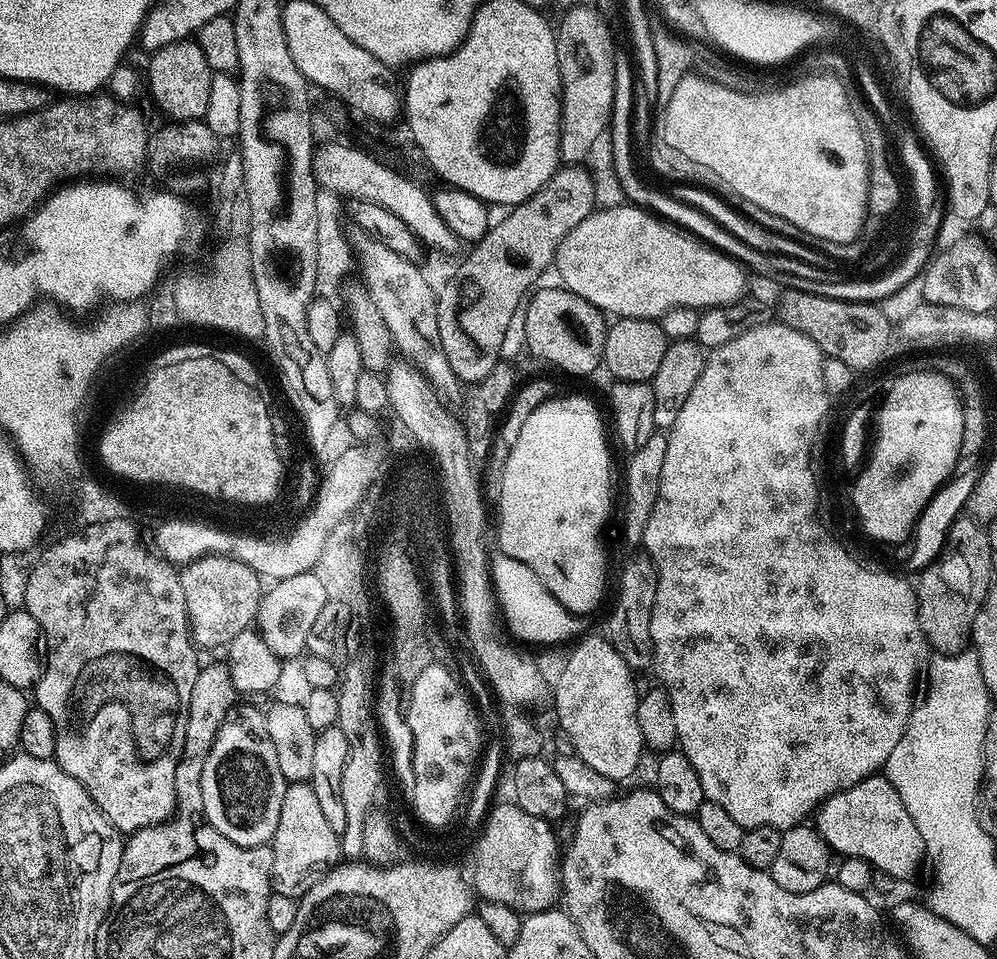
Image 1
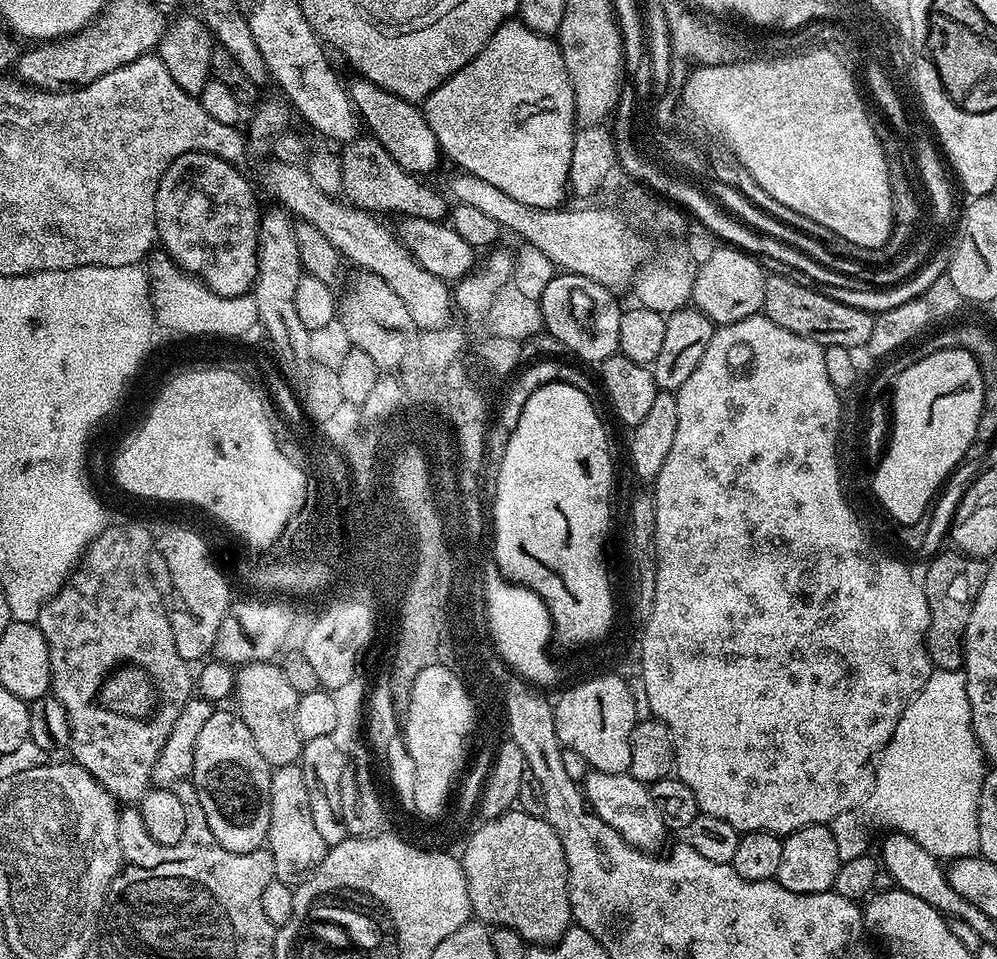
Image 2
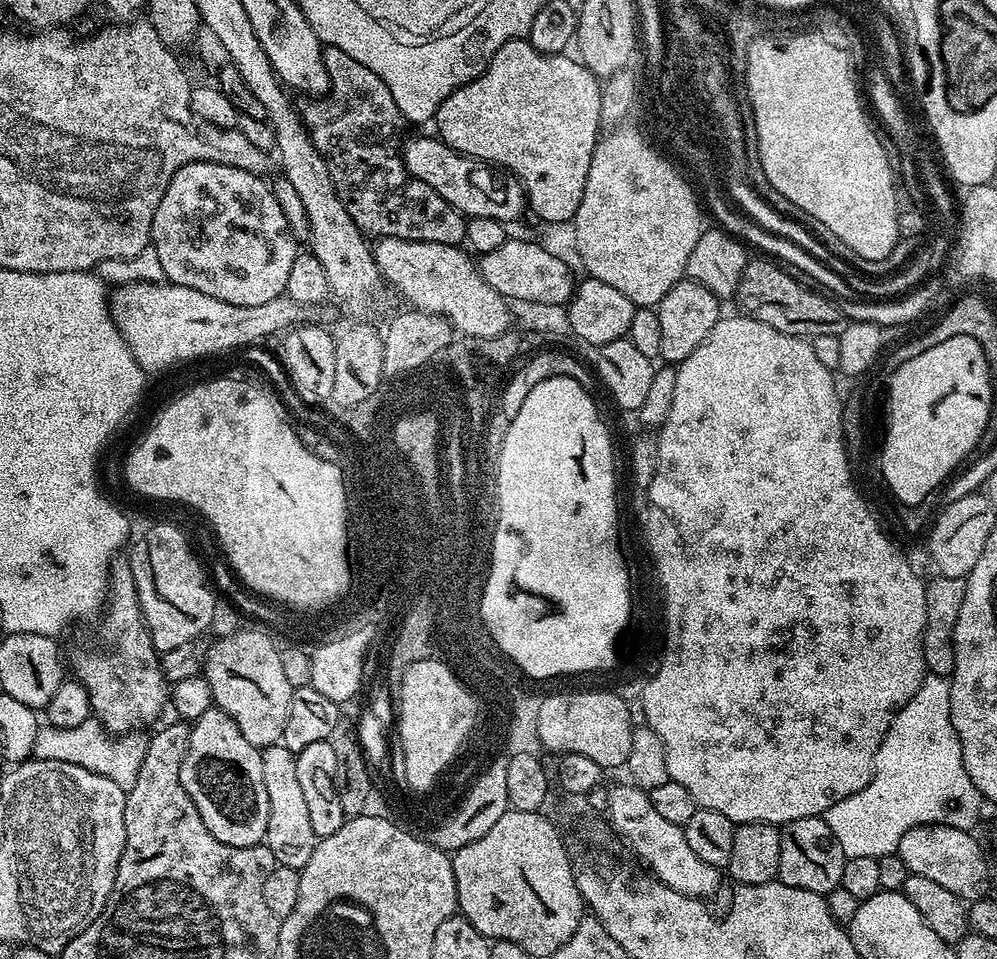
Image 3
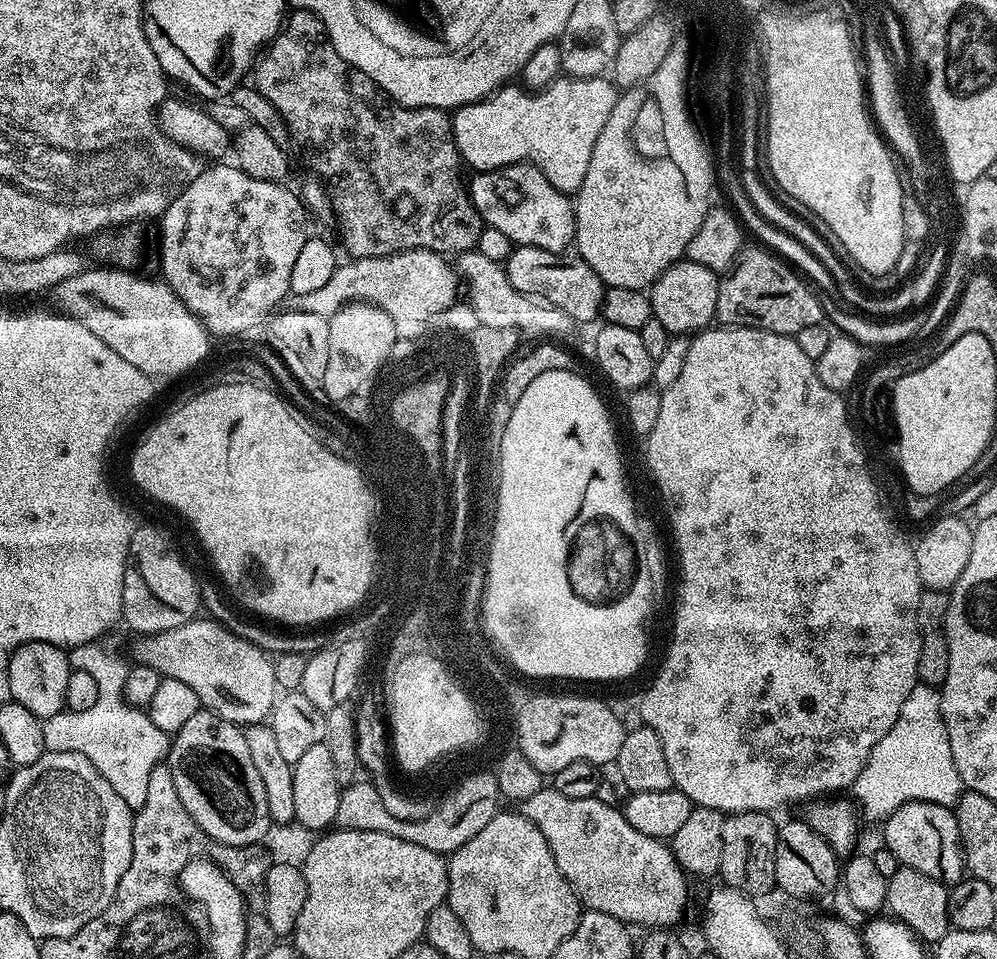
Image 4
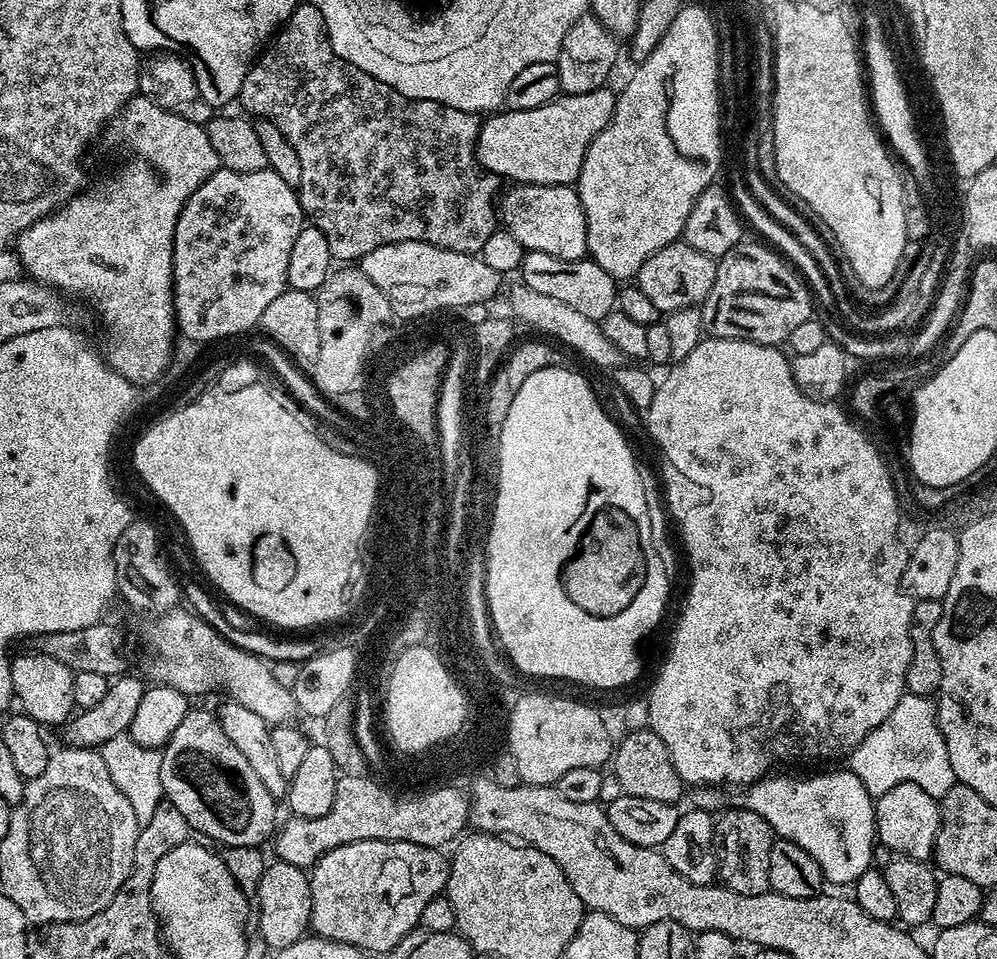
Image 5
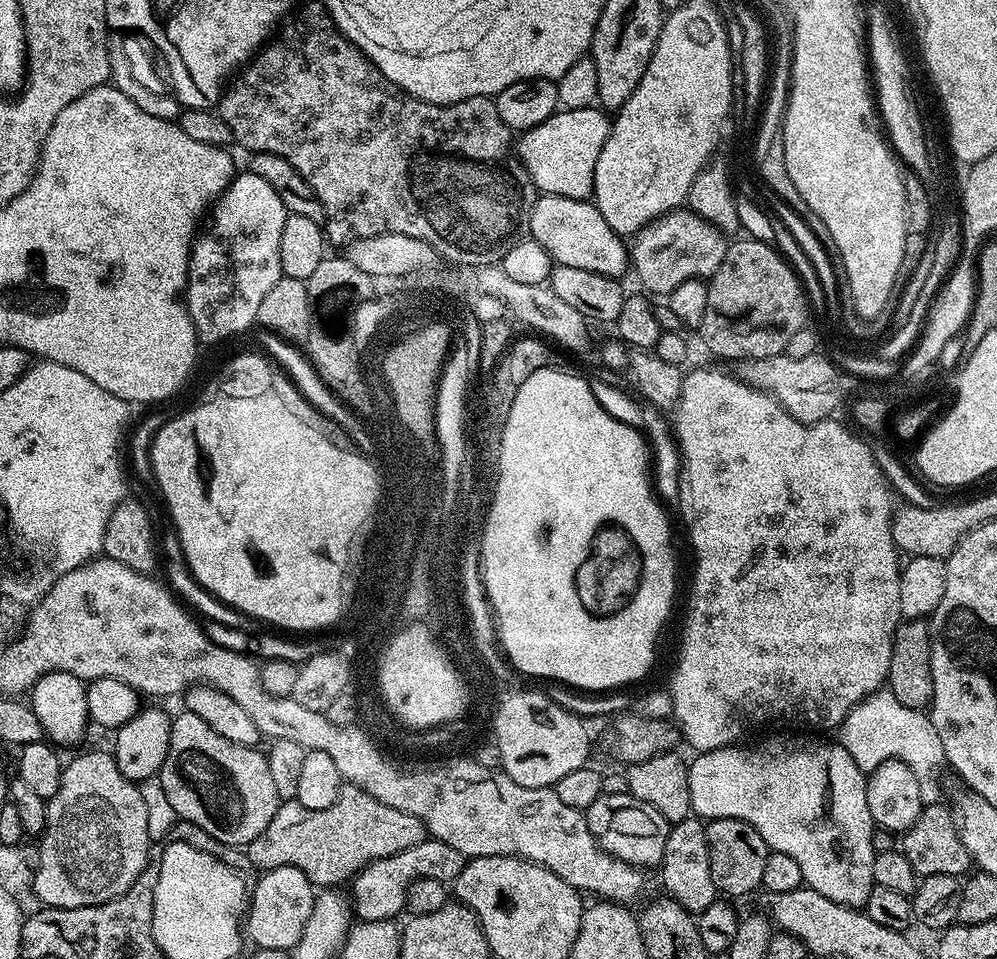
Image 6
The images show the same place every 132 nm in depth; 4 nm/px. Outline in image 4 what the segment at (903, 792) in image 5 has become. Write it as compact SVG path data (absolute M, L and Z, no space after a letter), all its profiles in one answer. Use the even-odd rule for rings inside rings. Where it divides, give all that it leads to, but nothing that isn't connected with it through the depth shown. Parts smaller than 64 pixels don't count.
M925 800L906 802L883 821L883 847L890 849L900 865L913 867L921 874L934 878L947 886L965 879L964 848L960 844L960 831L956 813L947 804L931 804Z

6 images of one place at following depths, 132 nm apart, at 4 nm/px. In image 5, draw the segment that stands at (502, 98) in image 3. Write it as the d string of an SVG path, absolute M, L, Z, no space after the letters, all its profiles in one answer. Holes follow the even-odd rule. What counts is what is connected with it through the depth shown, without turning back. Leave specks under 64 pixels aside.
M605 86L590 90L590 94L561 94L546 106L538 106L534 110L504 110L499 114L489 115L480 126L476 139L476 157L486 171L493 172L505 181L512 180L508 182L575 185L590 142L612 121L617 93L610 89L611 87Z

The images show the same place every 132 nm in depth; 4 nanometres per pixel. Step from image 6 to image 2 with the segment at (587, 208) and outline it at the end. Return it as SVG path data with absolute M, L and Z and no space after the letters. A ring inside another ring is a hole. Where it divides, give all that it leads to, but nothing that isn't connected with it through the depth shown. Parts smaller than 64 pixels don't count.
M363 78L355 79L349 79L346 87L352 107L356 109L363 127L375 136L376 141L388 151L390 158L394 158L394 162L398 162L398 166L402 166L405 172L424 174L420 172L434 171L442 161L442 153L438 138L434 138L434 130L430 130L424 120L423 111L415 103L382 90L382 86L374 82Z

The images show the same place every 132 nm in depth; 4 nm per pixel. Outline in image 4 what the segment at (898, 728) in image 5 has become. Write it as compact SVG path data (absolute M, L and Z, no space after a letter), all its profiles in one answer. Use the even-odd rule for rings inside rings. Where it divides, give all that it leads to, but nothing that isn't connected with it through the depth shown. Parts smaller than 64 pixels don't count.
M917 683L916 688L910 690L894 726L886 730L886 734L870 750L868 760L864 764L862 774L854 781L850 789L851 795L856 795L859 811L868 820L883 822L894 810L898 810L906 802L925 800L931 804L955 805L962 795L960 775L954 766L954 754L950 754L950 738L946 734L946 726L940 709L940 694L933 685Z

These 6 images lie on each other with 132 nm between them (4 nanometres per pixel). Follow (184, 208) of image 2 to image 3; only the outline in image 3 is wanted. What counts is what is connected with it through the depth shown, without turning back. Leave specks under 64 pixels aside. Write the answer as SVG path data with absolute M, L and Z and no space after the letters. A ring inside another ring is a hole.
M192 160L170 178L170 186L166 194L162 194L162 202L158 202L158 210L154 210L152 223L152 239L150 244L156 248L159 261L167 283L186 286L190 290L199 290L202 294L210 294L210 298L218 298L222 302L230 302L234 306L262 306L262 302L270 302L286 293L286 278L290 278L290 270L294 267L294 258L298 255L298 239L291 232L290 223L282 214L282 206L272 193L269 181L264 176L255 176L253 172L238 170L229 164L215 164L209 160Z

